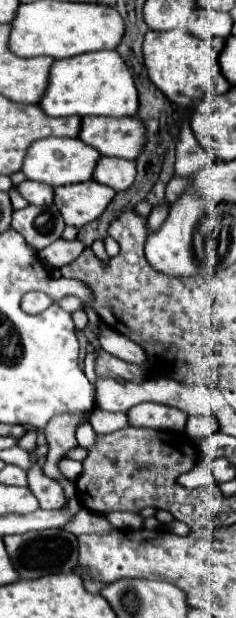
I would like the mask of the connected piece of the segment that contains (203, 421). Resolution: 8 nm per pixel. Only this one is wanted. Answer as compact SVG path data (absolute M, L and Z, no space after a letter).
M196 416L188 417L185 433L190 438L206 438L212 436L214 432L218 432L218 422L212 416Z

